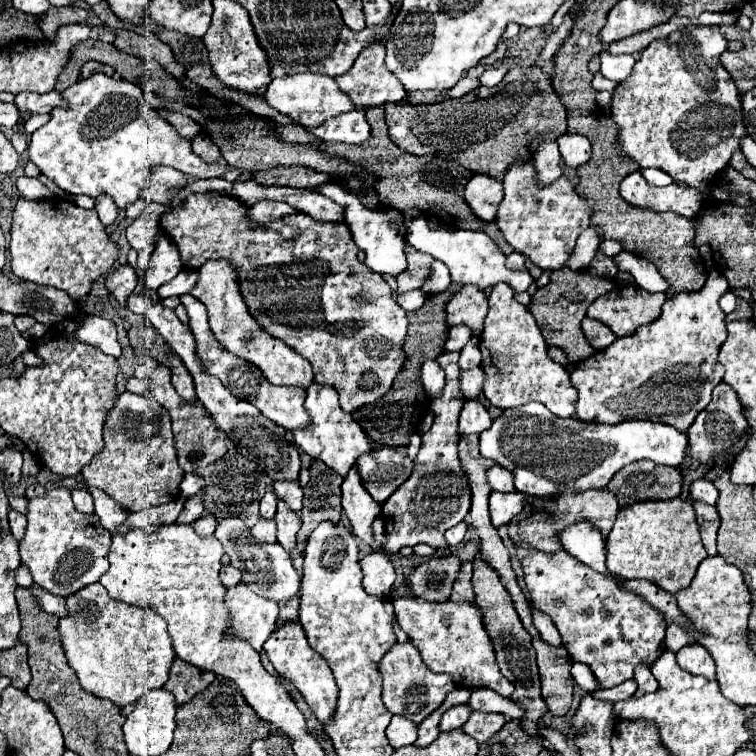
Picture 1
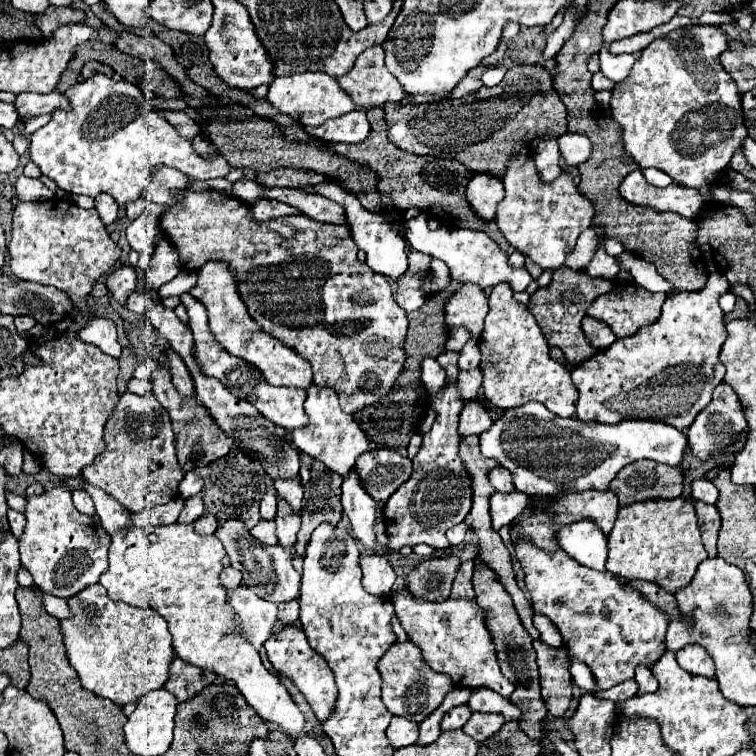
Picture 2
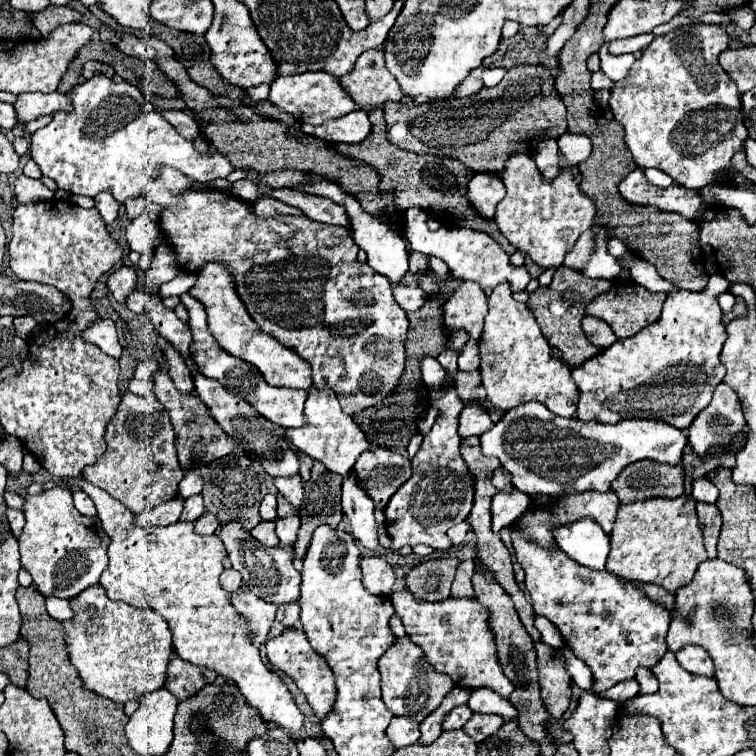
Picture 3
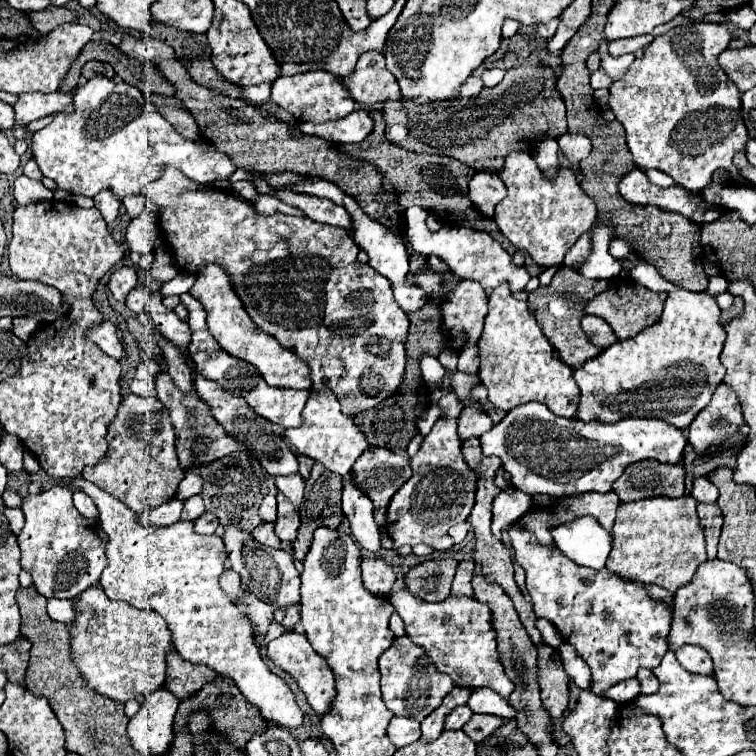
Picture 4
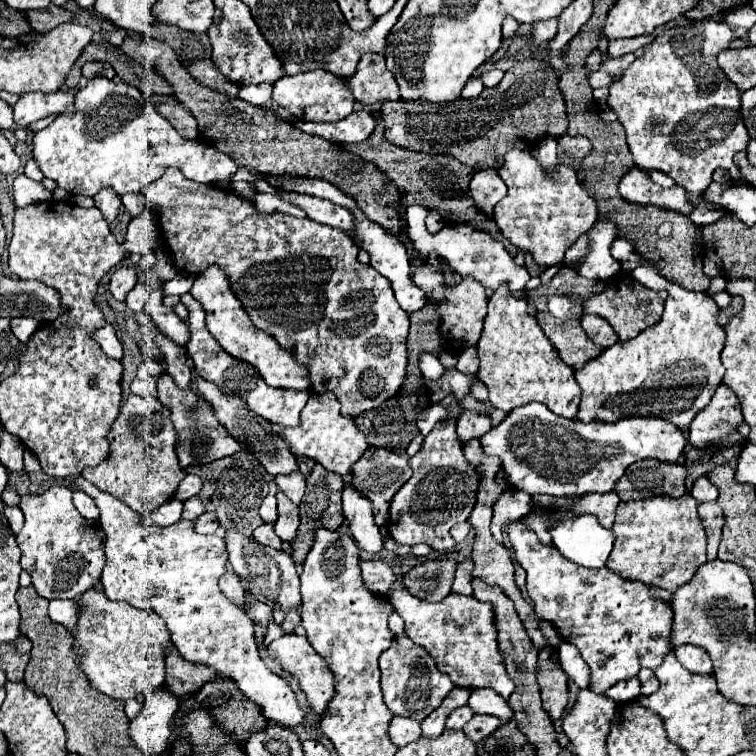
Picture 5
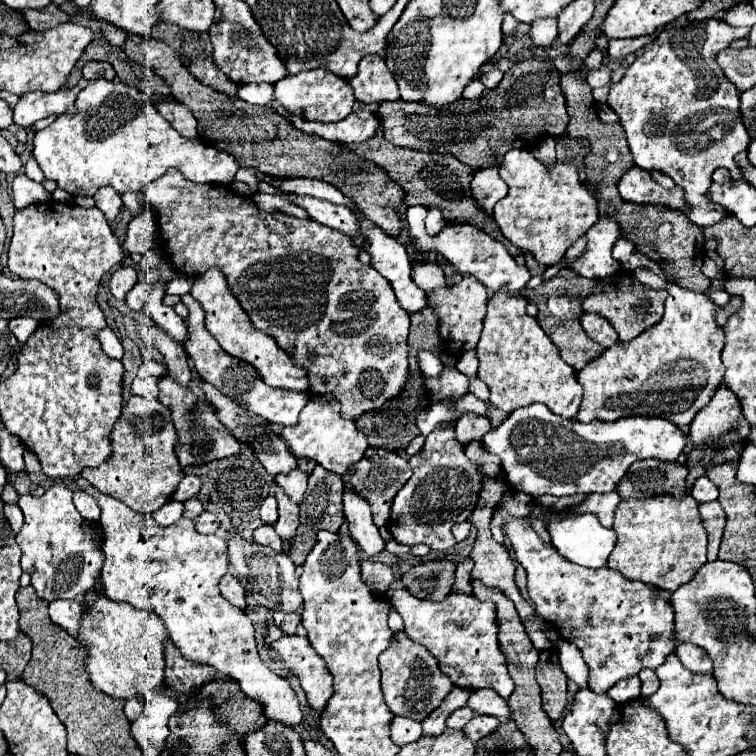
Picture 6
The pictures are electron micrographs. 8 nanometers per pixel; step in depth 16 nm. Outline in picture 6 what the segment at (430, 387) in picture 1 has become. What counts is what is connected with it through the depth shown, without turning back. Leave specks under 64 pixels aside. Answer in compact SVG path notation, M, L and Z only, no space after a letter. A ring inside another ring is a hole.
M422 351L418 354L418 366L424 376L436 378L440 376L440 370L444 368L439 353Z

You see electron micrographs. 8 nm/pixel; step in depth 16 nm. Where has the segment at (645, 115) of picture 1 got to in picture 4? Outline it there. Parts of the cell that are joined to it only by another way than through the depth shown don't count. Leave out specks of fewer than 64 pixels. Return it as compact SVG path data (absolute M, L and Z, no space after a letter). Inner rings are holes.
M690 22L676 26L662 36L656 36L652 44L644 48L644 54L634 60L624 78L610 86L608 106L626 130L626 144L634 156L636 166L642 170L662 170L664 174L672 176L678 186L692 192L692 198L702 198L700 192L712 182L712 174L720 168L732 172L734 178L740 176L732 164L732 156L744 150L748 132L740 116L740 90L718 66L718 54L728 48L734 36L742 36L744 32L746 30L742 28L730 30L728 24L716 22Z

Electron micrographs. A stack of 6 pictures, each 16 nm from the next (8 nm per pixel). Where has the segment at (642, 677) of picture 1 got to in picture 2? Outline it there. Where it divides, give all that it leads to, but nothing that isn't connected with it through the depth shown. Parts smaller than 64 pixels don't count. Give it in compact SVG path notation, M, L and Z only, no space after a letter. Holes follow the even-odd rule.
M638 666L636 668L636 682L640 686L640 690L638 690L640 696L646 694L646 692L656 692L658 690L658 680L650 672L650 668L646 668L646 666Z

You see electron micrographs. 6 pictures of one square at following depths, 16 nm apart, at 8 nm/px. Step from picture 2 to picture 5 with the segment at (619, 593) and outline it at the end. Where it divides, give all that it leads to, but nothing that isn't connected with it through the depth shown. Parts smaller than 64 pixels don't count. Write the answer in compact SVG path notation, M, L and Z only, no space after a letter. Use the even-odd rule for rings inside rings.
M522 518L508 522L506 532L518 564L528 574L528 594L536 614L550 620L562 640L576 644L590 666L592 692L604 694L616 682L636 676L640 668L654 670L672 652L672 606L662 598L654 598L648 584L622 578L606 566L592 570L564 560L556 548L538 540Z

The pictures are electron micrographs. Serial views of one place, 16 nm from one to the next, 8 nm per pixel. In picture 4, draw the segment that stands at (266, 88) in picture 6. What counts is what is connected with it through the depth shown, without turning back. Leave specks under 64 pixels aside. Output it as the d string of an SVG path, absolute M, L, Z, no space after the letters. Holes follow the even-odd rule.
M258 84L258 86L252 86L252 88L242 88L240 98L248 100L254 106L260 106L260 104L270 102L270 92L272 92L270 84Z

